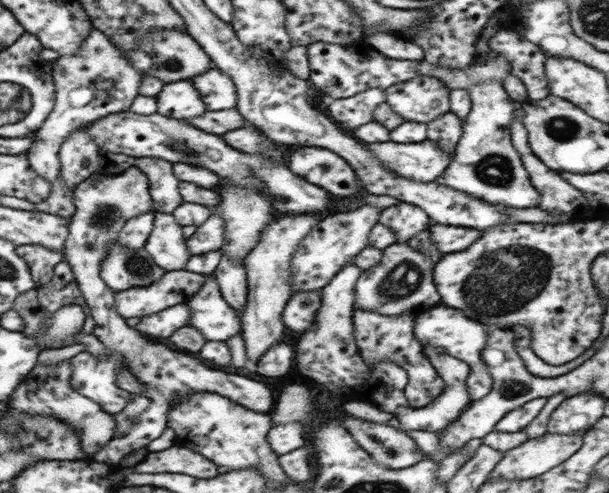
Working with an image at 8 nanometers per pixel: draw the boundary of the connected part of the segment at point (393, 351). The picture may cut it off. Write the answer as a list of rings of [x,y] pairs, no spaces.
[[[362,309],[353,312],[353,329],[356,346],[367,363],[376,364],[383,359],[389,359],[398,367],[406,370],[408,383],[405,396],[409,405],[414,408],[426,407],[433,403],[434,398],[443,390],[444,382],[437,374],[435,367],[428,361],[423,352],[423,345],[414,338],[415,316],[409,313],[402,315],[380,315],[376,311]]]

